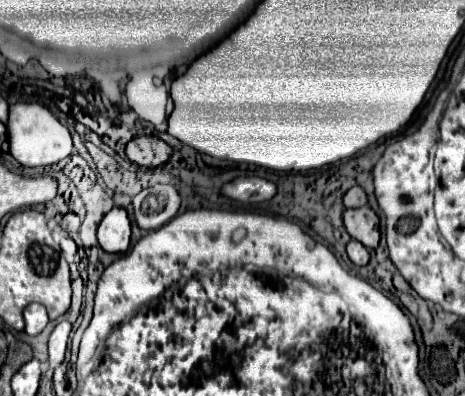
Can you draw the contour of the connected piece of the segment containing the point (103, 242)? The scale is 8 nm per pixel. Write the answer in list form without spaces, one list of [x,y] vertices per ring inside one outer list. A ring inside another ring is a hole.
[[[114,206],[98,226],[98,242],[106,252],[126,252],[130,246],[130,218],[120,206]]]

